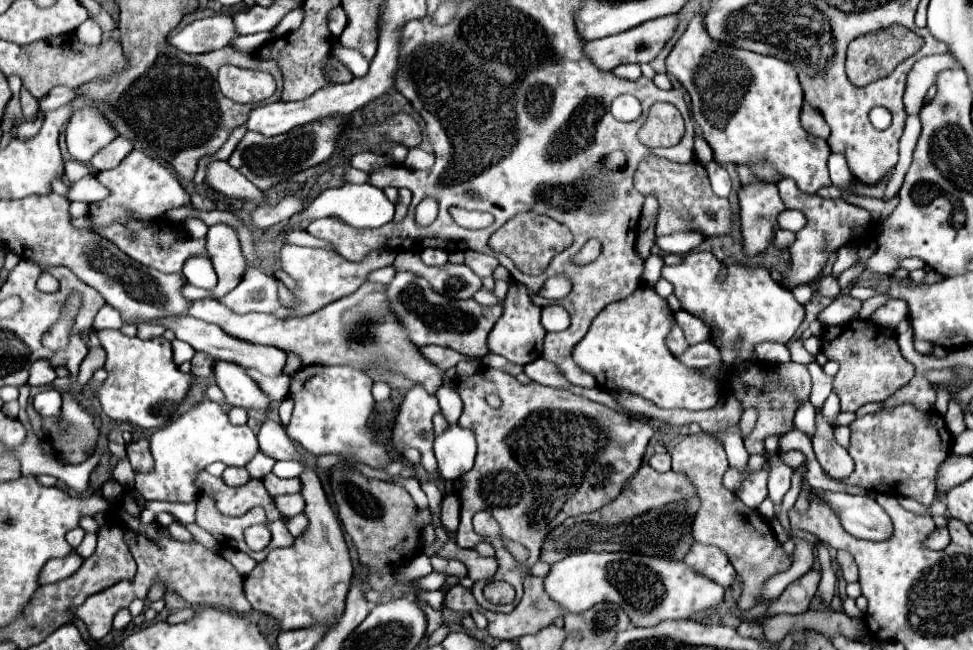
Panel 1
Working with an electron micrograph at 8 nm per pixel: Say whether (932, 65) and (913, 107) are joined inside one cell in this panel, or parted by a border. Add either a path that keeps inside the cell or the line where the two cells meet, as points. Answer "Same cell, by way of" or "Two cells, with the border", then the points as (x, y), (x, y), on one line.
Same cell, by way of (918, 86)

